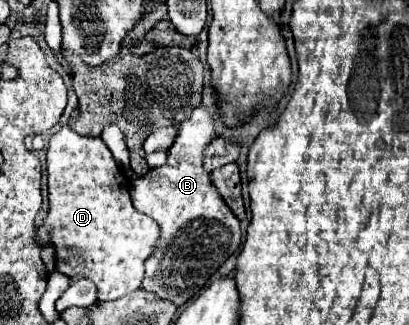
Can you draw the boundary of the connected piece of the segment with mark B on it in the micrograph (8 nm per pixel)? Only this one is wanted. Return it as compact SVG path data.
M199 105L197 111L193 111L193 115L185 123L181 123L179 135L167 153L167 163L157 169L151 169L143 177L133 179L129 187L133 207L155 219L161 229L159 241L149 259L145 261L145 277L141 287L149 293L155 293L161 299L175 303L177 307L185 305L191 297L195 297L209 283L211 275L223 265L223 261L227 261L227 257L237 253L241 245L239 219L229 211L229 207L225 207L225 201L217 195L217 189L213 187L209 173L201 165L205 145L213 137L215 137L215 117L209 113L205 105Z

